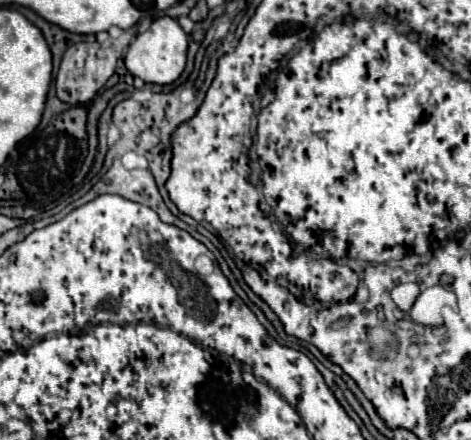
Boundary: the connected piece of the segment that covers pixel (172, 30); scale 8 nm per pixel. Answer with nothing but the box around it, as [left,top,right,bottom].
[124,17,188,85]

